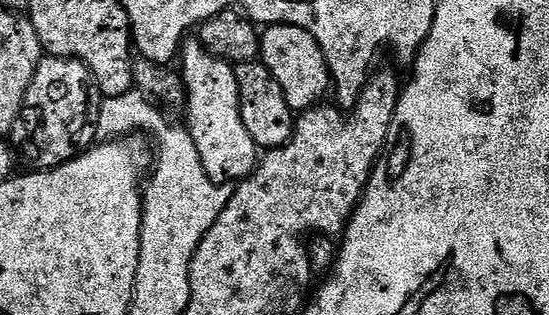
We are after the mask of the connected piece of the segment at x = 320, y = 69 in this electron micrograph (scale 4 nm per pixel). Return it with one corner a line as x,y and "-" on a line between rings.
278,24
264,27
261,34
260,61
265,63
275,80
279,80
279,88
283,88
283,96
287,96
287,104
295,112
312,110
322,101
325,93
330,93
331,79
329,66
325,62
325,53
319,48
315,36
302,26
286,26

